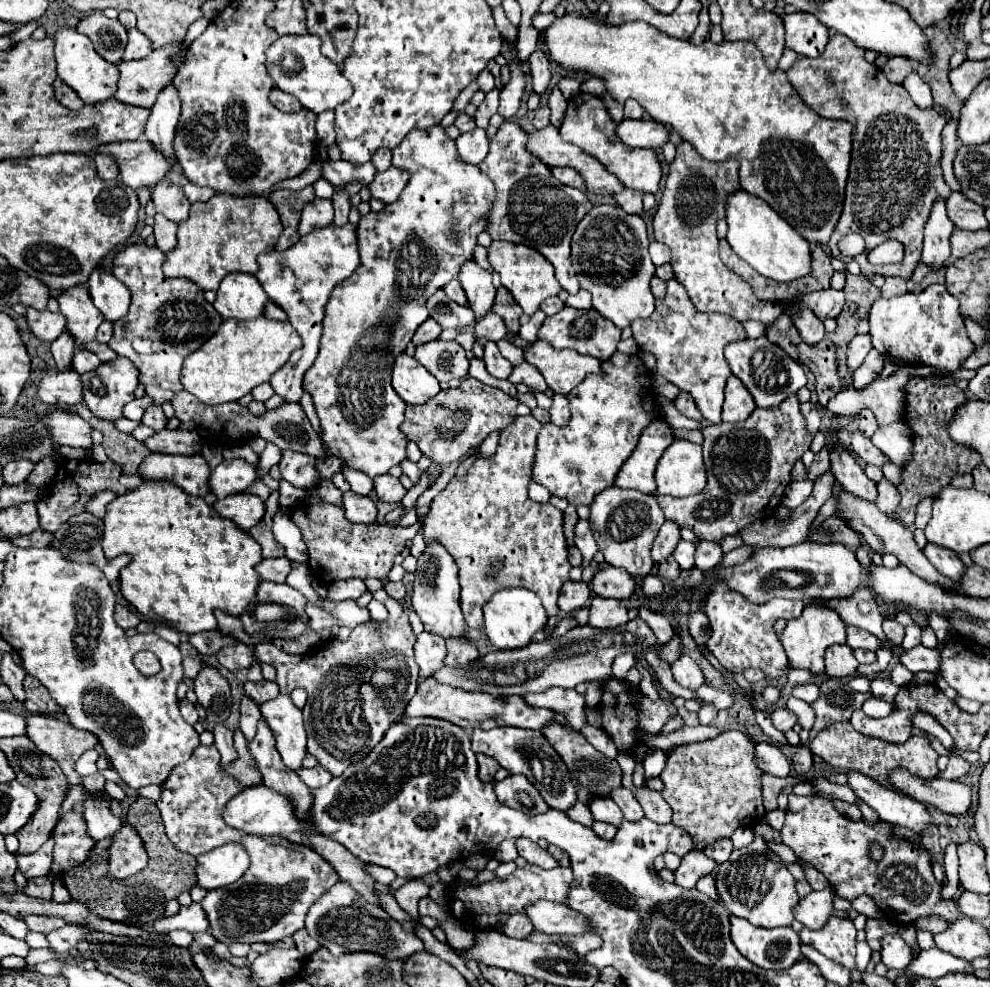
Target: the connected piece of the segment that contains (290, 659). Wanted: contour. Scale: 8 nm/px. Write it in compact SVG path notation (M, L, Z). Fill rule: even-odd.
M385 589L375 591L373 597L389 609L389 619L377 625L381 633L351 633L343 643L329 641L305 655L289 655L267 641L255 645L257 659L275 667L281 694L289 695L295 687L307 691L309 699L303 707L309 737L307 749L333 777L369 755L385 731L403 719L405 703L409 703L417 691L419 667L413 657L415 633L409 615ZM387 667L403 667L403 675Z

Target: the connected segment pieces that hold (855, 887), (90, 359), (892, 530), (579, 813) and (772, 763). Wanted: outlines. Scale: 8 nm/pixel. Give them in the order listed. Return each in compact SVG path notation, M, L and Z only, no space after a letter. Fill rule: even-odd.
M791 793L781 837L801 861L821 871L831 889L843 899L853 901L859 895L869 895L891 921L901 925L915 923L919 917L929 915L953 923L959 917L957 901L941 899L941 883L933 877L929 851L921 845L891 839L891 831L893 827L885 821L873 827L863 821L855 823L823 797L799 797ZM871 843L879 843L883 849L879 861L871 857Z
M75 351L75 355L73 355L73 369L79 373L87 373L87 371L93 371L93 367L97 367L101 361L97 359L97 355L95 353L91 353L91 351Z
M841 493L839 495L839 505L837 505L837 515L841 519L847 519L851 523L851 527L861 533L865 537L865 541L869 543L869 549L871 551L879 551L879 553L895 553L895 557L905 565L909 567L913 573L921 575L925 581L931 581L931 583L941 583L941 587L947 587L947 589L955 589L955 583L951 583L947 577L943 577L941 573L935 571L935 567L929 563L929 559L923 555L923 551L917 547L915 539L913 539L913 533L909 527L905 527L903 523L899 523L897 519L881 513L873 503L869 501L863 501L851 493Z
M575 803L575 807L571 807L567 811L567 817L573 819L573 821L577 821L577 823L581 823L581 825L585 825L585 827L591 827L593 821L595 821L593 815L591 815L591 811L589 811L589 807L583 805L583 803Z
M757 743L755 745L755 763L763 773L769 773L775 777L789 777L791 775L789 759L773 743Z

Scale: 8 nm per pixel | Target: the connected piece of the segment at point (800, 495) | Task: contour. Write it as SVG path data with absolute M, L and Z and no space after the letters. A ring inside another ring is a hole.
M813 479L793 481L793 483L787 487L787 491L785 491L783 499L781 499L781 505L789 507L789 509L795 509L797 505L801 505L801 503L811 495L813 485L815 485L815 481L813 481Z

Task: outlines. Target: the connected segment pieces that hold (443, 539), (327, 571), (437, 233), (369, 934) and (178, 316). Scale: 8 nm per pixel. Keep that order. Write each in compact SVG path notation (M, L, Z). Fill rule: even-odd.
M533 415L519 417L505 427L499 437L497 453L489 459L477 459L465 479L453 479L431 503L425 519L425 541L437 539L453 555L459 567L461 583L461 609L469 627L481 629L483 605L493 593L505 587L525 587L539 597L557 597L561 585L569 579L571 563L567 559L567 543L563 535L563 511L551 503L535 503L527 497L527 485L531 481L531 467L535 457L535 439L541 423Z
M327 501L309 503L303 507L305 517L301 513L291 513L291 521L301 529L303 541L309 553L309 567L313 575L321 583L333 583L341 579L367 579L375 577L385 581L389 569L393 567L393 557L403 551L405 543L415 537L419 523L413 527L399 527L389 523L351 523L345 519L345 511L341 505L331 505Z
M445 129L411 131L393 149L393 167L407 171L409 183L395 203L385 205L379 213L371 211L361 217L357 225L361 265L349 279L333 289L329 303L325 305L319 355L303 379L303 389L313 395L315 411L321 421L321 439L329 453L371 479L387 473L393 465L399 465L405 459L407 437L399 429L405 403L391 387L393 361L405 351L415 329L429 317L429 311L425 309L427 297L435 287L445 287L455 279L463 261L473 257L477 235L485 229L485 217L495 199L495 187L489 177L481 173L479 167L461 161L455 141L447 137ZM397 287L409 287L409 299L403 299Z
M345 881L335 883L321 899L311 905L305 919L305 929L333 955L343 955L349 951L373 951L387 959L407 959L409 955L423 949L423 941L415 933L405 933L399 921L395 921L381 907L367 903Z
M129 245L115 257L113 275L119 281L145 283L147 287L137 293L139 297L133 297L131 311L113 323L113 337L109 341L109 347L117 355L135 363L141 371L147 395L153 397L157 405L173 399L173 395L183 389L179 383L183 359L197 351L223 321L195 283L189 283L189 279L165 279L161 271L163 261L165 255L157 247L147 245Z

